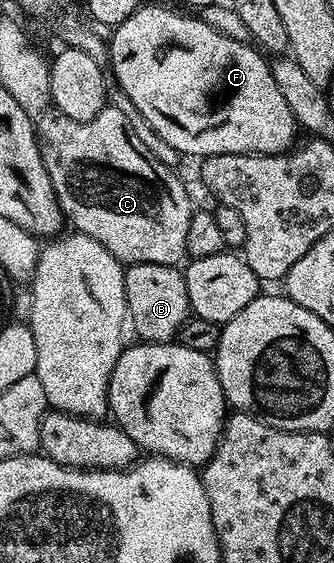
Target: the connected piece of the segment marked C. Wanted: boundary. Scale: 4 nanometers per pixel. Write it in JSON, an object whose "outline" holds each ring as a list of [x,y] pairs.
{"outline":[[[106,107],[90,120],[67,118],[67,114],[46,110],[36,117],[37,145],[47,166],[51,186],[65,219],[78,233],[101,243],[125,266],[130,264],[180,265],[186,259],[188,230],[194,214],[187,190],[174,169],[164,165],[147,150],[127,122],[127,114]]]}

